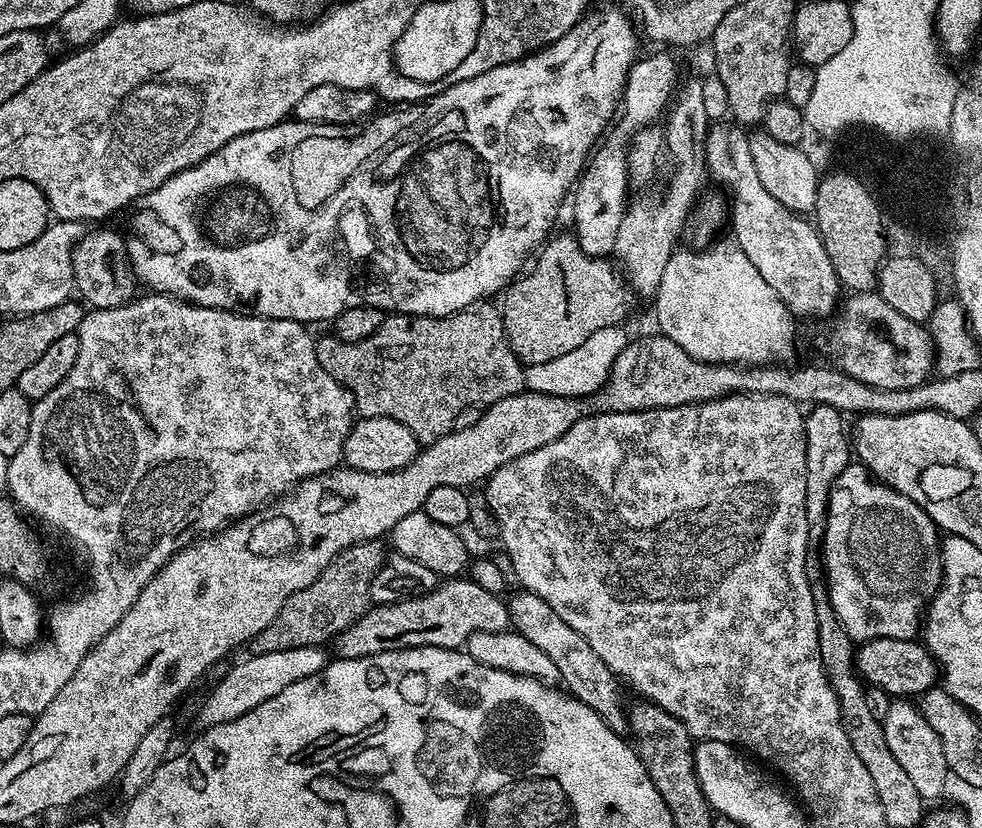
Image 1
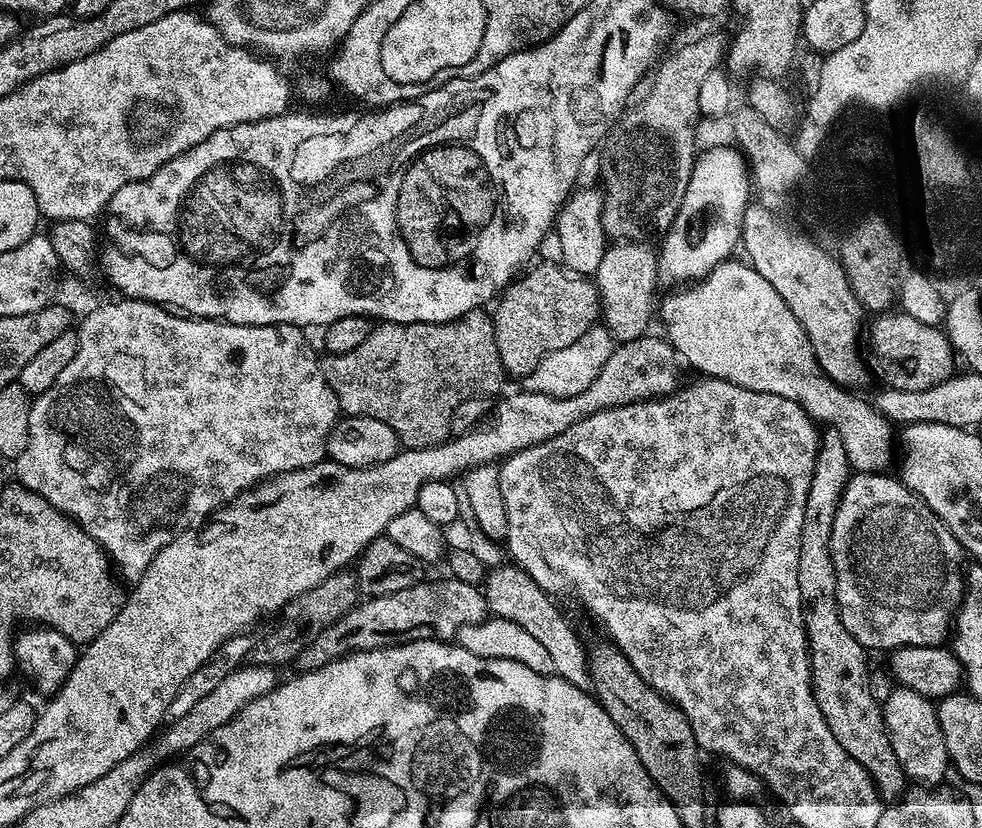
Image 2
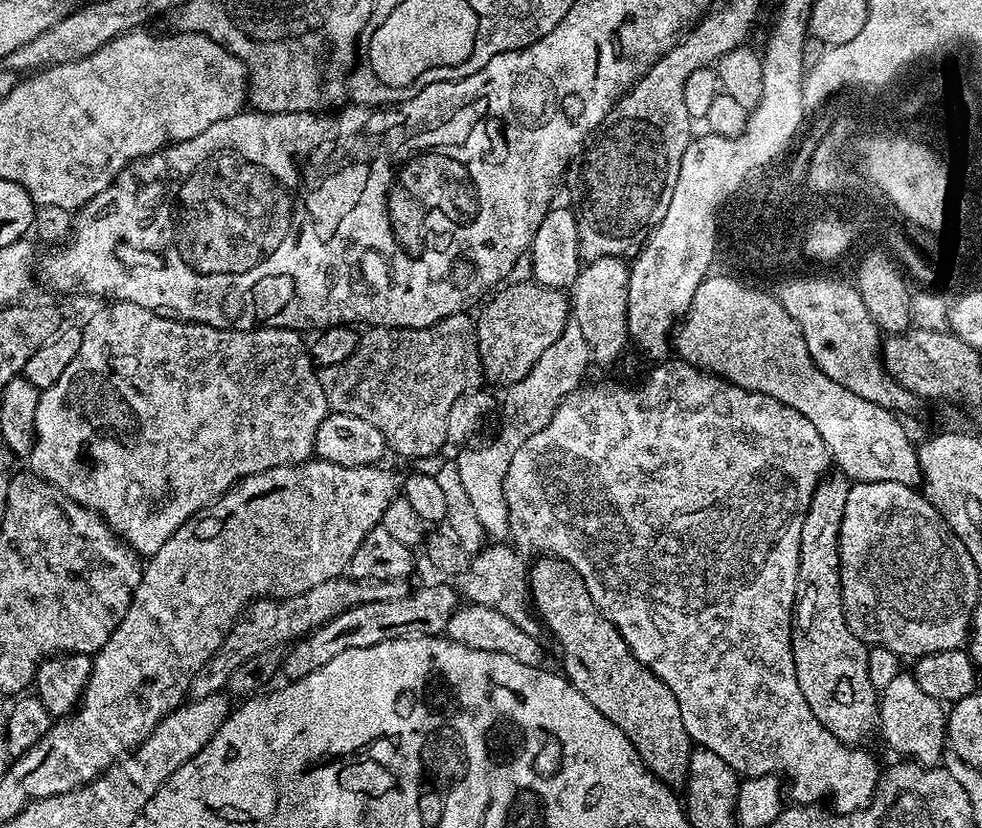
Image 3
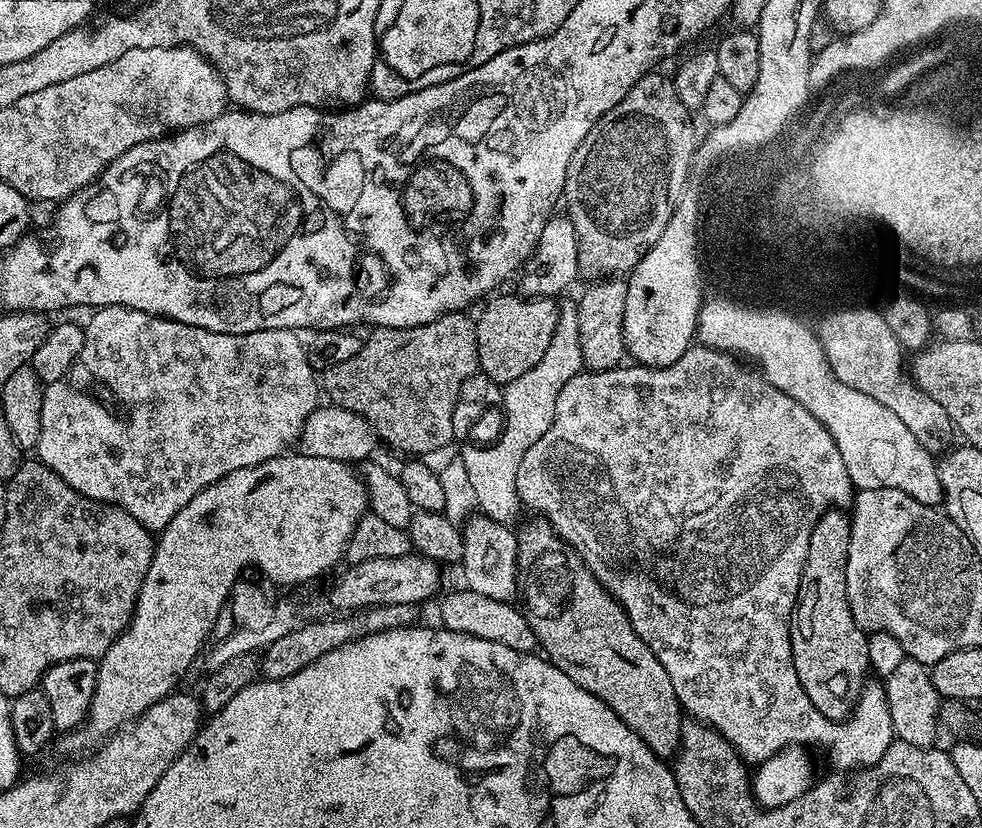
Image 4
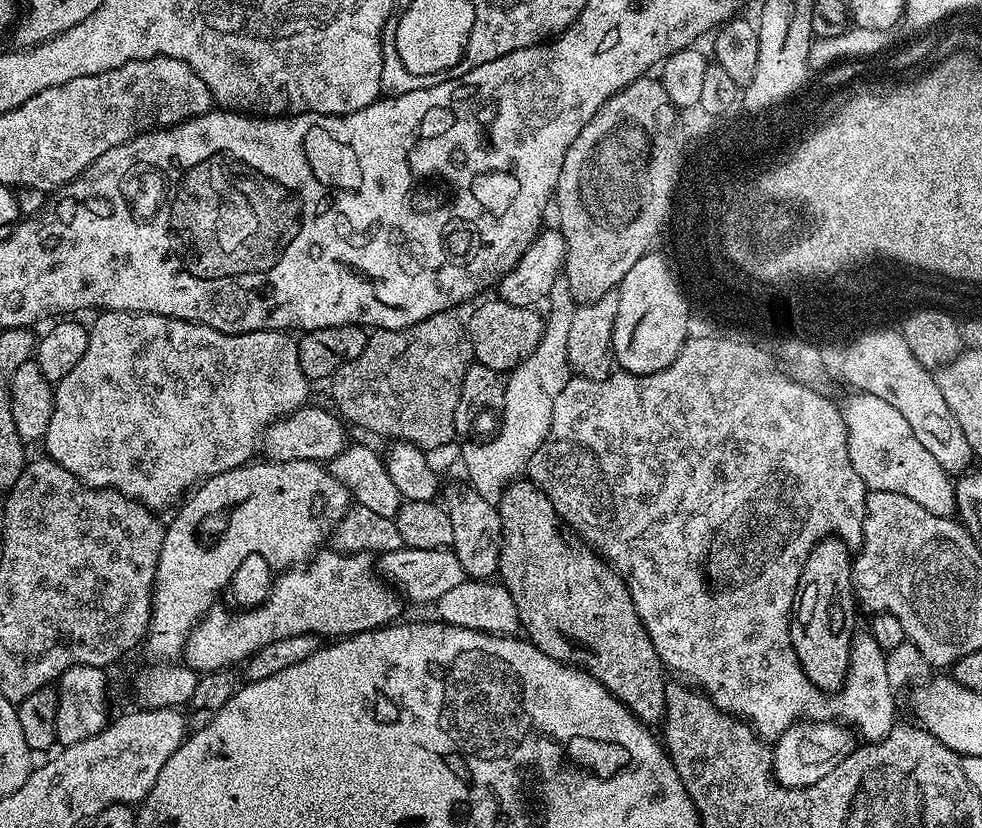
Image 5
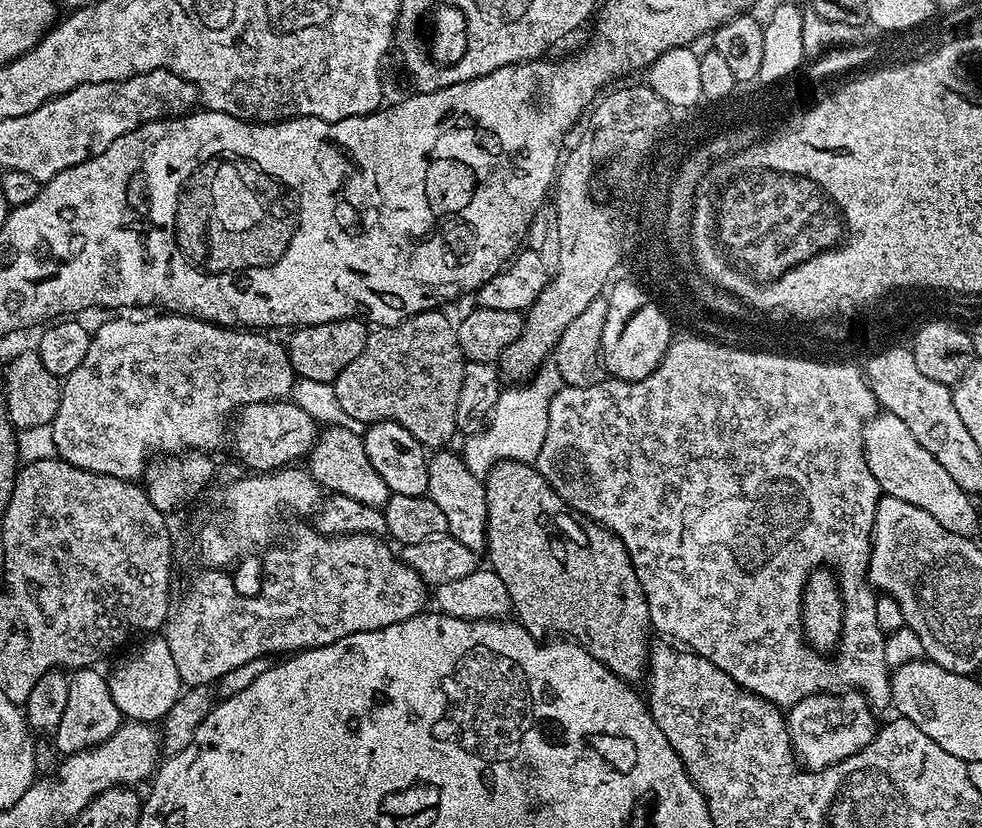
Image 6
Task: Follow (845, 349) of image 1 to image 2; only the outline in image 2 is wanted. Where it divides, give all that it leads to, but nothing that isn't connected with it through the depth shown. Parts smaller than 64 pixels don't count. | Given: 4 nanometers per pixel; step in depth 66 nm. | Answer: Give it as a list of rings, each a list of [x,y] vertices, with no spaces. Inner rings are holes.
[[[884,310],[877,316],[866,328],[866,363],[875,379],[877,376],[887,387],[902,390],[926,390],[951,379],[958,360],[947,335],[937,325],[918,322],[899,310]]]

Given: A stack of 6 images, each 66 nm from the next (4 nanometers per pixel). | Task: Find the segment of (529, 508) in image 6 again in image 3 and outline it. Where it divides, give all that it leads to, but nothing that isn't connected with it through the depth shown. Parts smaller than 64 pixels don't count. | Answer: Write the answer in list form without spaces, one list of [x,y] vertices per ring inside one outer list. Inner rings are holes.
[[[547,554],[531,561],[528,585],[532,587],[534,611],[543,627],[552,631],[564,655],[563,675],[579,690],[638,750],[642,762],[663,784],[676,790],[687,781],[694,745],[682,722],[682,709],[670,686],[650,671],[604,617],[590,596],[586,582],[565,560]]]

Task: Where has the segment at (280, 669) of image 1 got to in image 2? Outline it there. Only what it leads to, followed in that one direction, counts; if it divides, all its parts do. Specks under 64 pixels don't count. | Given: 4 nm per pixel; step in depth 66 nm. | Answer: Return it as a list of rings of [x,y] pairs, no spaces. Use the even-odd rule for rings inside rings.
[[[249,663],[247,666],[237,666],[229,676],[222,678],[222,682],[218,682],[218,687],[211,694],[206,694],[206,698],[199,700],[187,714],[171,721],[159,733],[155,741],[157,754],[176,758],[198,746],[198,742],[207,740],[210,733],[218,730],[218,726],[233,720],[250,701],[257,700],[259,696],[264,696],[270,689],[275,688],[278,683],[276,673],[275,667],[268,668],[265,664]]]

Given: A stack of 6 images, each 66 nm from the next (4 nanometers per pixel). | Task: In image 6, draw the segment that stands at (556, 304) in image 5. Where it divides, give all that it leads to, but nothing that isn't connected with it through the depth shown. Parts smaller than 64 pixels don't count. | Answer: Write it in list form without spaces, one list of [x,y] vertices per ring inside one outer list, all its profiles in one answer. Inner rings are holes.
[[[545,362],[527,382],[508,387],[501,391],[486,427],[481,432],[473,432],[463,437],[462,455],[466,466],[475,476],[487,477],[488,471],[503,460],[532,464],[542,450],[542,442],[546,442],[550,402],[562,387],[555,363]]]

